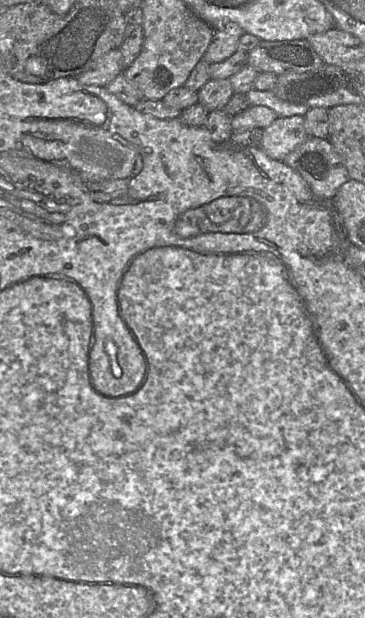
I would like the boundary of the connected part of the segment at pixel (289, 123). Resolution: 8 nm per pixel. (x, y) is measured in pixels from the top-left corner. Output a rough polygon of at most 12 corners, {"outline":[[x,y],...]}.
{"outline":[[303,116],[279,117],[259,147],[281,161],[308,138]]}

